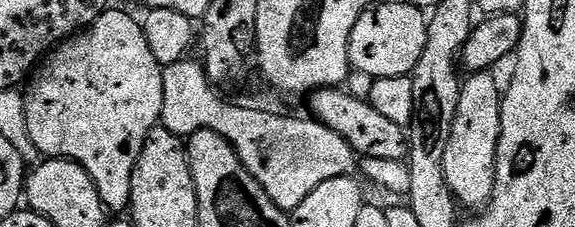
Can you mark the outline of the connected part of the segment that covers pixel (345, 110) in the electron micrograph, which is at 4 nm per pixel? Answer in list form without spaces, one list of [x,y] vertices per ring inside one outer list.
[[[322,87],[309,96],[309,114],[323,123],[328,129],[335,130],[358,157],[362,159],[383,159],[384,161],[403,161],[408,155],[407,128],[388,121],[388,117],[376,113],[370,102],[357,99],[345,89]]]

